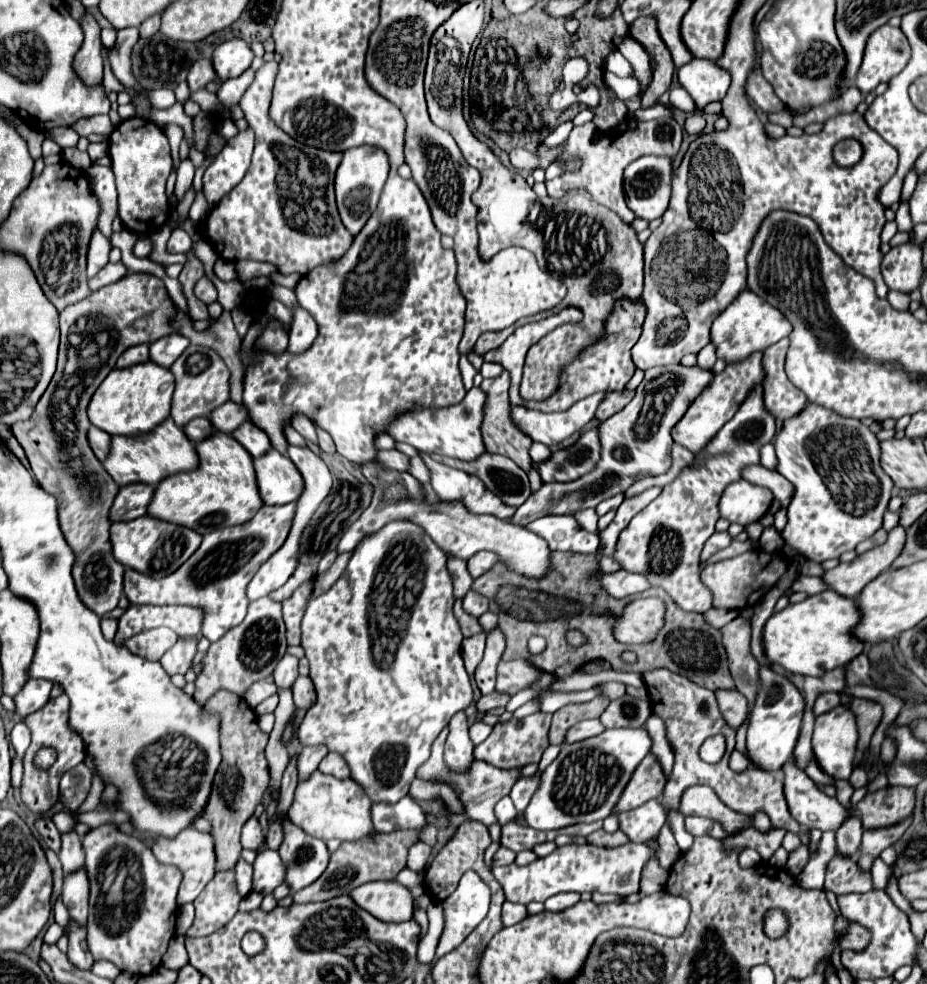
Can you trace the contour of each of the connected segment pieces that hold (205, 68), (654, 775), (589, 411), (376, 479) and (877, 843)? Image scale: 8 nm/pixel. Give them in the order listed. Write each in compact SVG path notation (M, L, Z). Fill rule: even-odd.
M197 60L191 70L189 70L189 76L187 76L187 84L189 84L189 90L191 92L197 92L201 88L205 88L209 82L213 82L217 76L215 76L215 70L213 70L213 64L211 60Z
M649 754L641 764L635 768L629 784L625 786L625 792L621 794L619 802L613 808L613 814L633 810L641 804L645 804L651 798L659 798L665 788L665 776L659 766L659 762Z
M607 392L591 394L579 400L569 410L555 412L555 414L529 410L525 406L511 406L511 420L533 442L555 446L555 444L561 444L571 434L583 430L583 426L595 418L595 410L605 396Z
M373 462L363 464L361 470L363 470L365 478L369 480L369 484L375 488L373 502L359 516L359 520L355 520L351 524L351 528L343 534L343 538L337 546L339 552L353 552L355 546L363 538L375 534L387 522L401 518L401 520L411 520L413 524L421 526L445 554L451 554L455 558L469 560L473 554L477 554L481 550L493 550L501 556L501 562L509 564L509 568L513 568L525 576L541 578L551 570L551 564L549 564L551 550L549 550L545 538L541 538L539 534L535 534L527 528L519 528L515 524L507 524L505 520L499 520L495 516L471 514L461 502L439 502L435 506L425 504L425 500L421 500L421 484L407 472L385 472L383 468L379 468Z
M911 818L903 820L901 824L893 826L893 828L879 828L873 832L863 832L863 842L861 842L861 856L857 858L857 866L865 872L871 870L873 862L879 858L879 854L893 846L905 832L905 828L909 828Z

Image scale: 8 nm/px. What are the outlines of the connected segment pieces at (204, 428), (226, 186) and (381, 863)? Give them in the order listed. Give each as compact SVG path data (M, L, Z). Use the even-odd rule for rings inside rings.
M195 418L195 420L191 420L189 424L183 426L183 432L187 434L187 438L189 438L191 442L197 444L197 442L205 440L207 436L211 436L213 426L211 426L209 418Z
M251 127L245 132L239 132L233 136L233 144L225 144L219 134L211 134L211 144L207 150L207 156L215 158L215 162L205 170L203 176L203 192L209 202L209 206L215 206L231 188L239 184L239 180L245 176L251 154L255 145L255 134ZM223 148L223 150L221 150Z
M401 830L401 832L373 832L355 842L343 842L333 854L329 868L307 888L293 894L295 902L323 902L329 898L337 898L349 894L349 890L373 882L373 880L395 880L395 876L407 866L407 852L409 848L419 842L421 830Z

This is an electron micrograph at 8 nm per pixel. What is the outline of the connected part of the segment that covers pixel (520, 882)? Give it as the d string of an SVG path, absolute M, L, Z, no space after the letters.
M629 842L617 848L601 848L593 844L571 844L559 846L553 854L545 858L537 858L527 866L503 866L493 868L493 876L503 886L509 902L529 904L529 902L545 902L549 896L559 892L607 892L607 894L633 894L639 890L641 870L645 862L651 858L653 850L645 848L645 844Z

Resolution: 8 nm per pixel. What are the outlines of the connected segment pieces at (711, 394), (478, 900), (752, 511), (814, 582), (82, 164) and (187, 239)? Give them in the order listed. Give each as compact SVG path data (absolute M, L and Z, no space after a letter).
M753 352L751 356L747 356L745 360L741 360L741 362L731 362L721 374L717 374L715 376L715 380L713 380L713 384L709 386L709 392L703 392L691 406L689 406L689 410L687 410L687 414L681 418L681 422L677 424L677 428L673 430L673 440L675 442L679 442L679 444L683 444L683 446L687 446L691 452L699 452L733 416L735 416L735 412L739 410L739 406L745 402L745 398L749 396L749 392L757 386L757 384L763 384L763 380L765 380L765 370L763 370L763 352Z
M465 872L457 890L443 902L445 928L439 938L433 964L437 958L457 948L471 934L471 930L487 916L487 910L489 910L487 884L475 872Z
M739 480L733 482L721 498L721 518L747 526L751 522L761 520L763 514L769 510L771 502L773 494L769 488Z
M797 576L797 580L793 582L791 586L795 592L807 592L807 594L815 594L815 592L823 592L827 590L819 578L813 578L813 576Z
M77 146L65 148L65 150L63 150L63 160L65 160L67 164L79 168L79 170L87 170L87 168L91 166L91 160L89 160L87 152L81 152Z
M177 228L177 230L171 232L171 238L169 238L169 242L167 242L167 252L171 252L171 254L183 252L183 254L185 254L185 252L191 250L191 246L193 246L191 236L189 236L185 230Z

